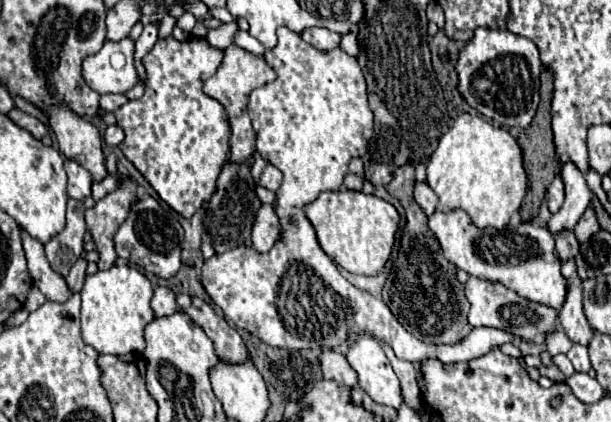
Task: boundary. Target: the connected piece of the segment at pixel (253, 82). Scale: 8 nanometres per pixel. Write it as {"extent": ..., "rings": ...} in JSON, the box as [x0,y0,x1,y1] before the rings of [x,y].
{"extent":[204,45,276,163],"rings":[[[230,45],[228,49],[224,49],[224,59],[216,71],[216,75],[212,75],[206,83],[204,83],[204,93],[212,99],[216,99],[228,113],[228,121],[232,127],[232,149],[230,149],[230,161],[242,163],[246,161],[250,155],[256,153],[254,149],[254,129],[248,117],[248,97],[256,87],[262,87],[270,81],[276,79],[276,73],[268,67],[268,63],[264,61],[264,57],[256,57],[254,53],[244,53],[244,49]]]}

